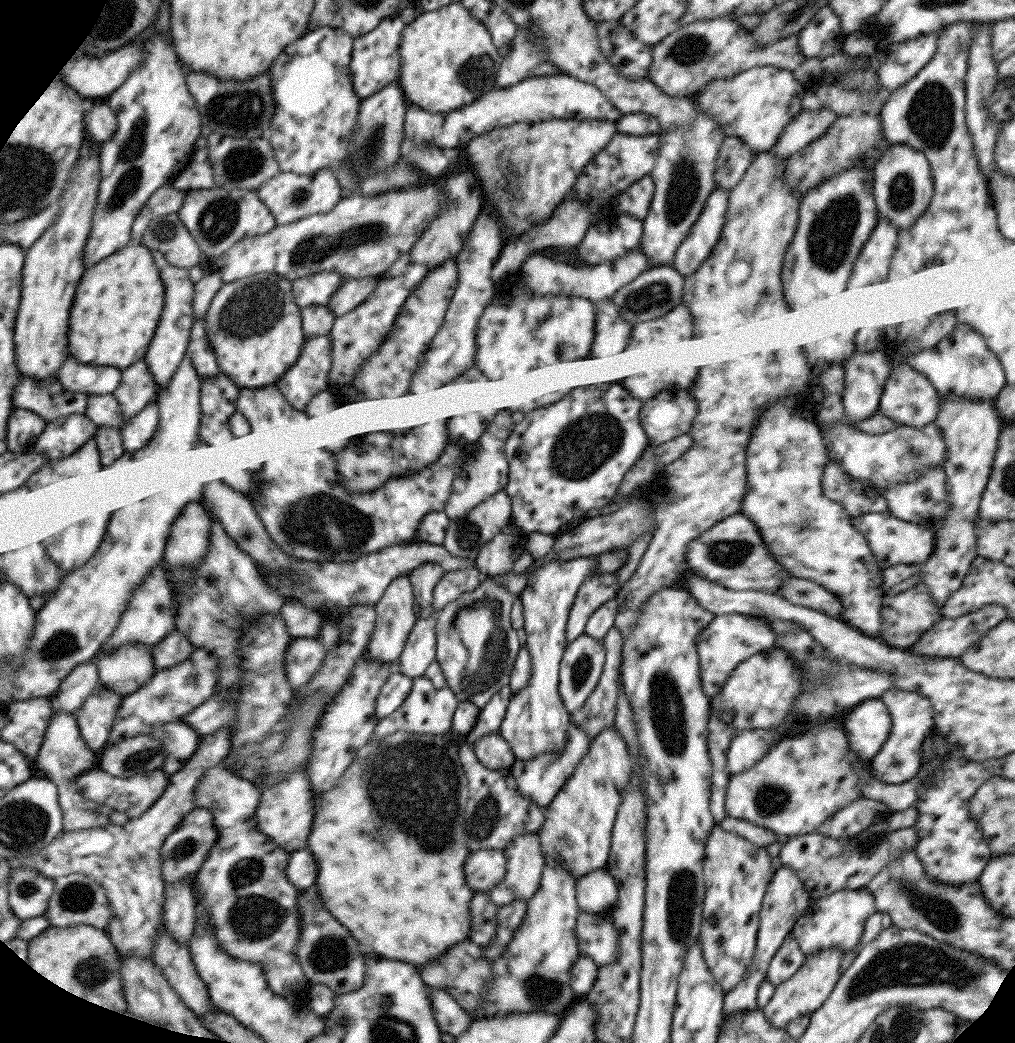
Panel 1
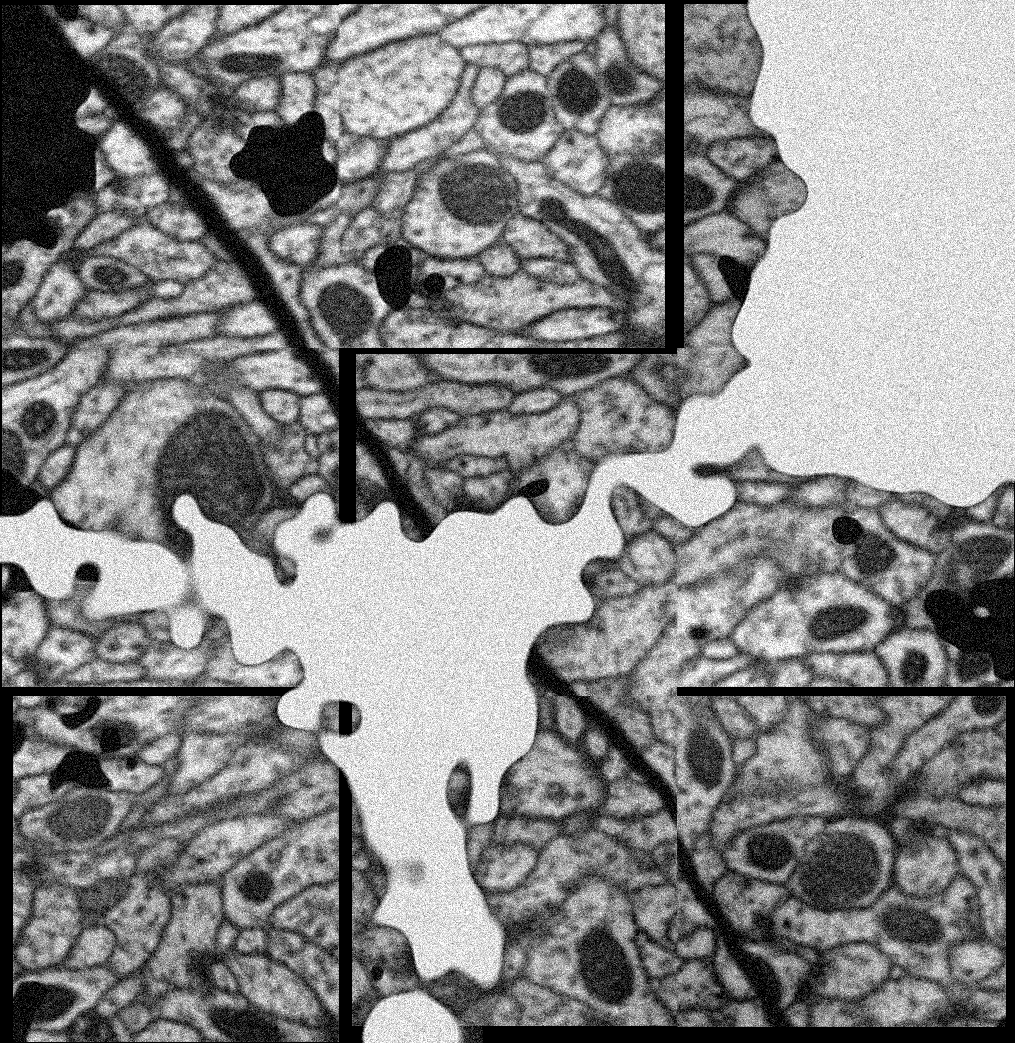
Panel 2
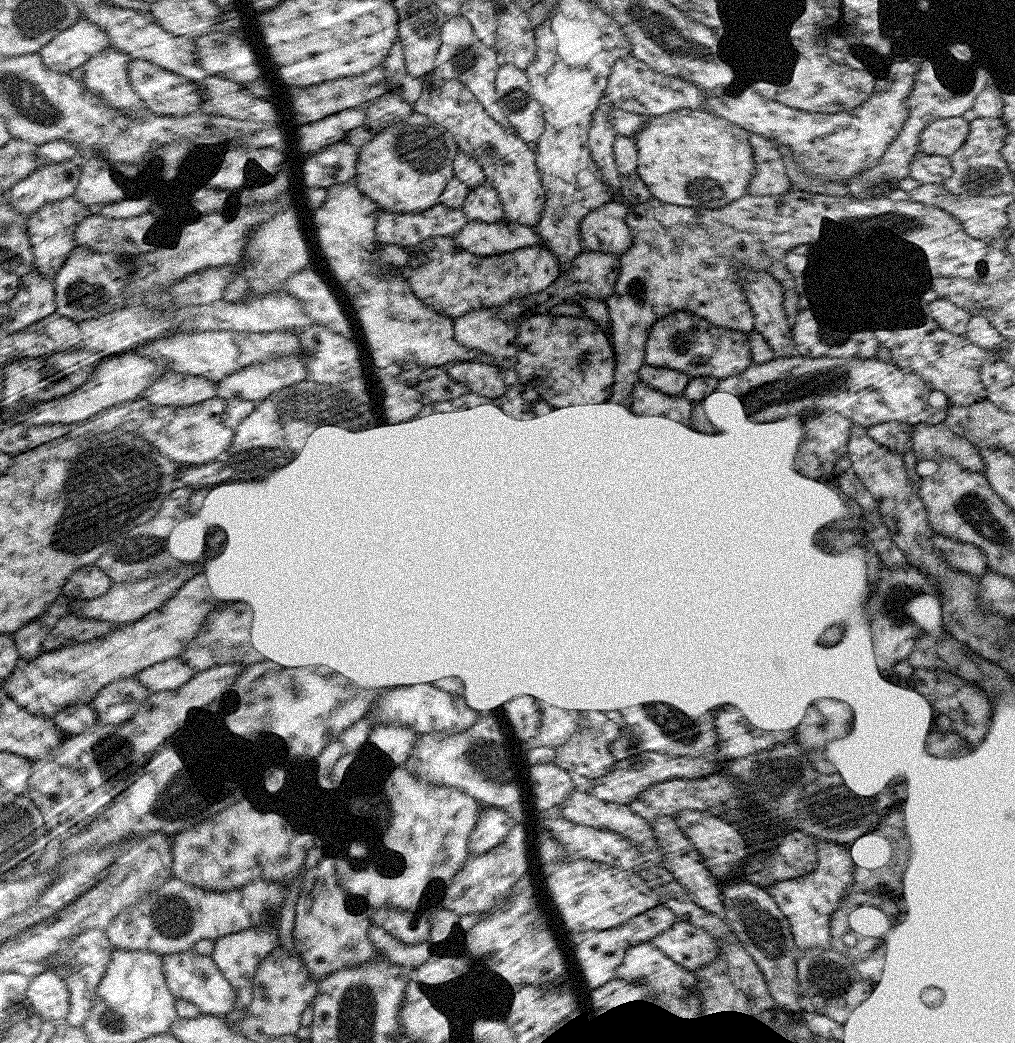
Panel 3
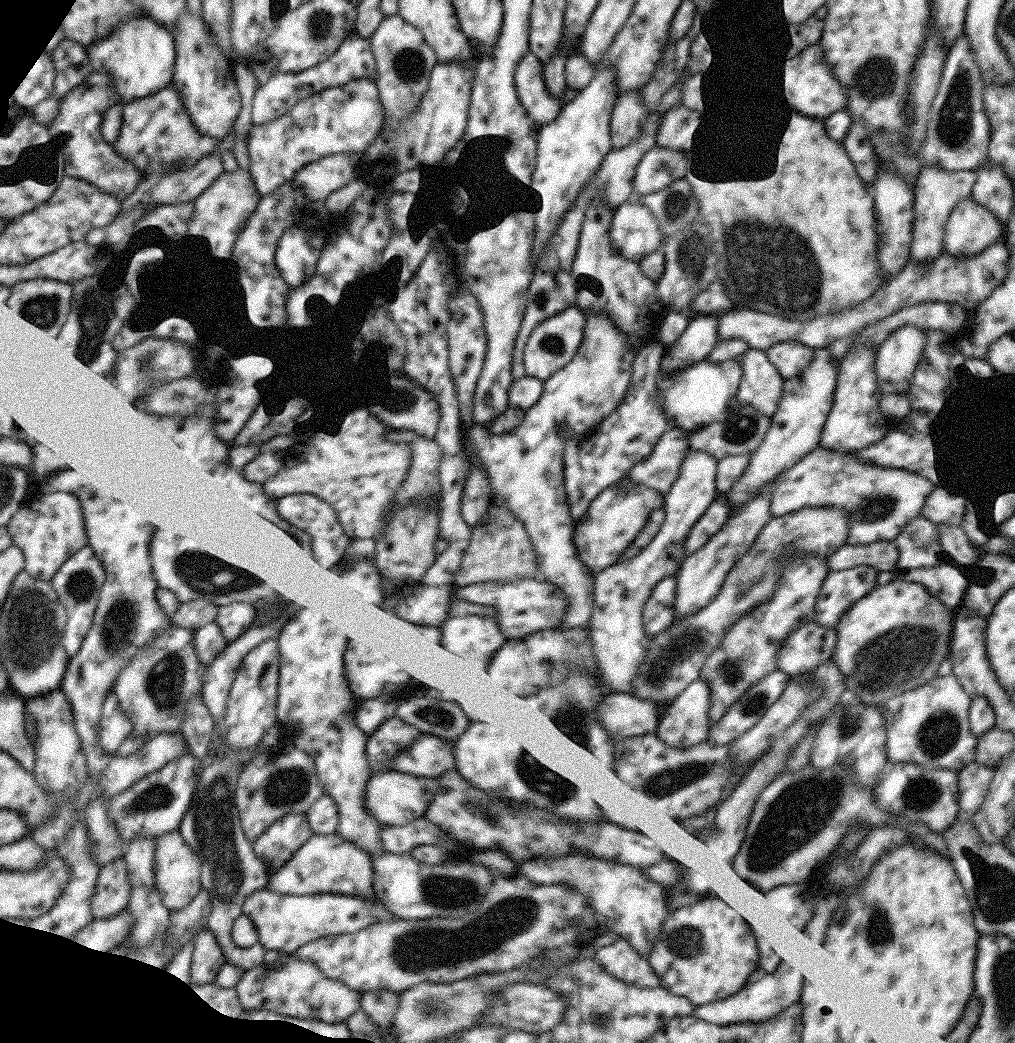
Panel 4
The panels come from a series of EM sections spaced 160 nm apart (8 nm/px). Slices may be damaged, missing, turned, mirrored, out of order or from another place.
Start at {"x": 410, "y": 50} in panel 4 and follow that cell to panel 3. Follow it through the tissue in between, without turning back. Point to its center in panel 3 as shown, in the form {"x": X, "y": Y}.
{"x": 273, "y": 830}

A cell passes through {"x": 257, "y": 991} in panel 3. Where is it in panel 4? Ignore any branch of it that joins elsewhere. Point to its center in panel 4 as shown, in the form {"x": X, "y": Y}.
{"x": 353, "y": 57}

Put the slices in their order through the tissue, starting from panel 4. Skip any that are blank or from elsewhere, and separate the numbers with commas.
4, 2, 1, 3

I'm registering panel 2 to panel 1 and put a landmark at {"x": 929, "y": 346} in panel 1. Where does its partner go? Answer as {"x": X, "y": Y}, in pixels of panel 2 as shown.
{"x": 817, "y": 708}

